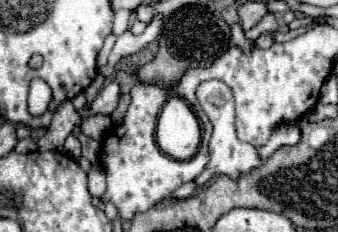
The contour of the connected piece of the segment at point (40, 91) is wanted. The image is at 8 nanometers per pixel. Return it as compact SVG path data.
M33 79L29 89L29 113L35 117L43 115L51 103L51 97L53 97L51 87L41 79Z

